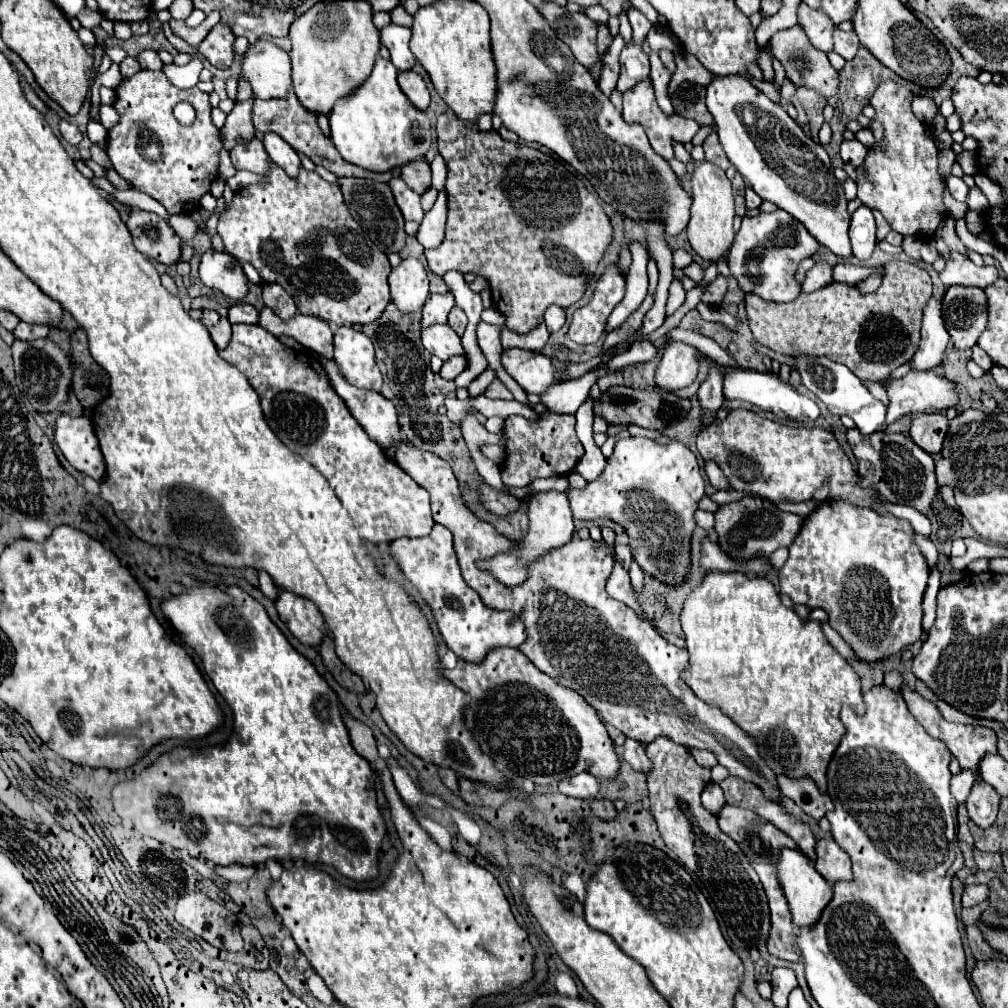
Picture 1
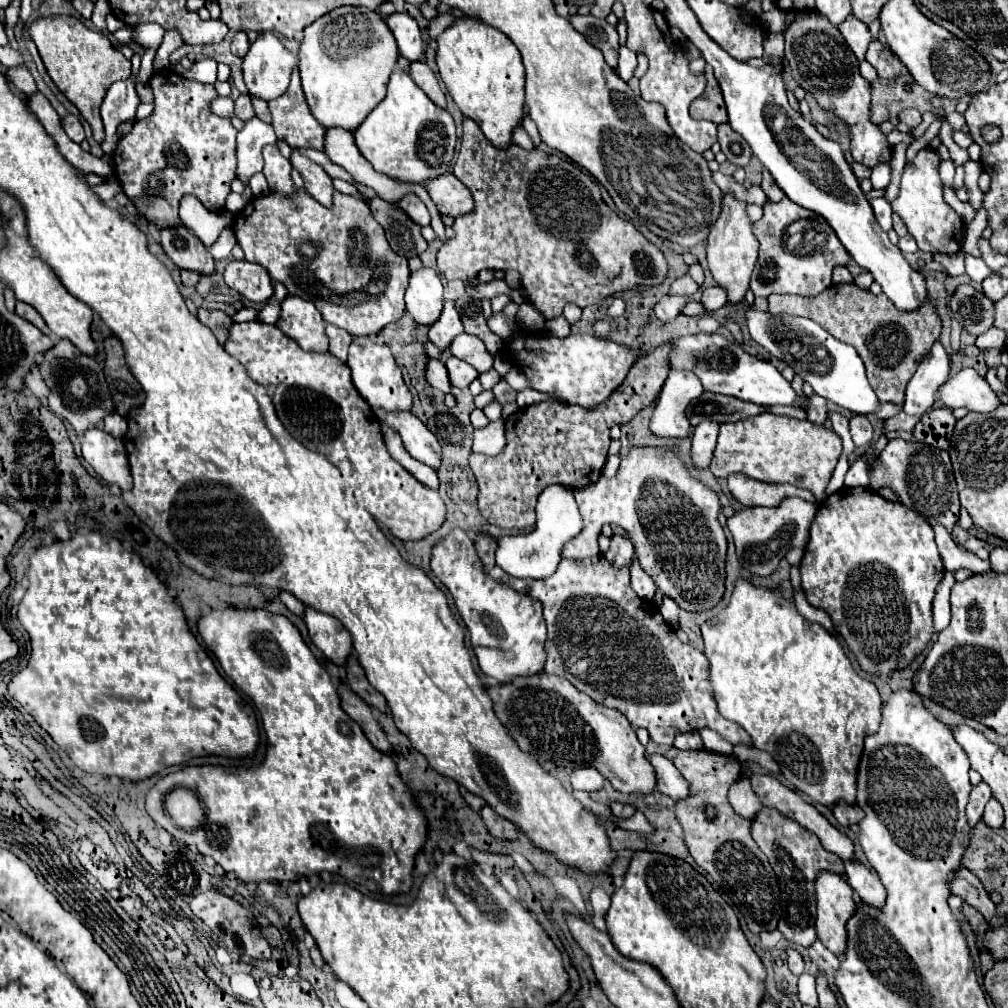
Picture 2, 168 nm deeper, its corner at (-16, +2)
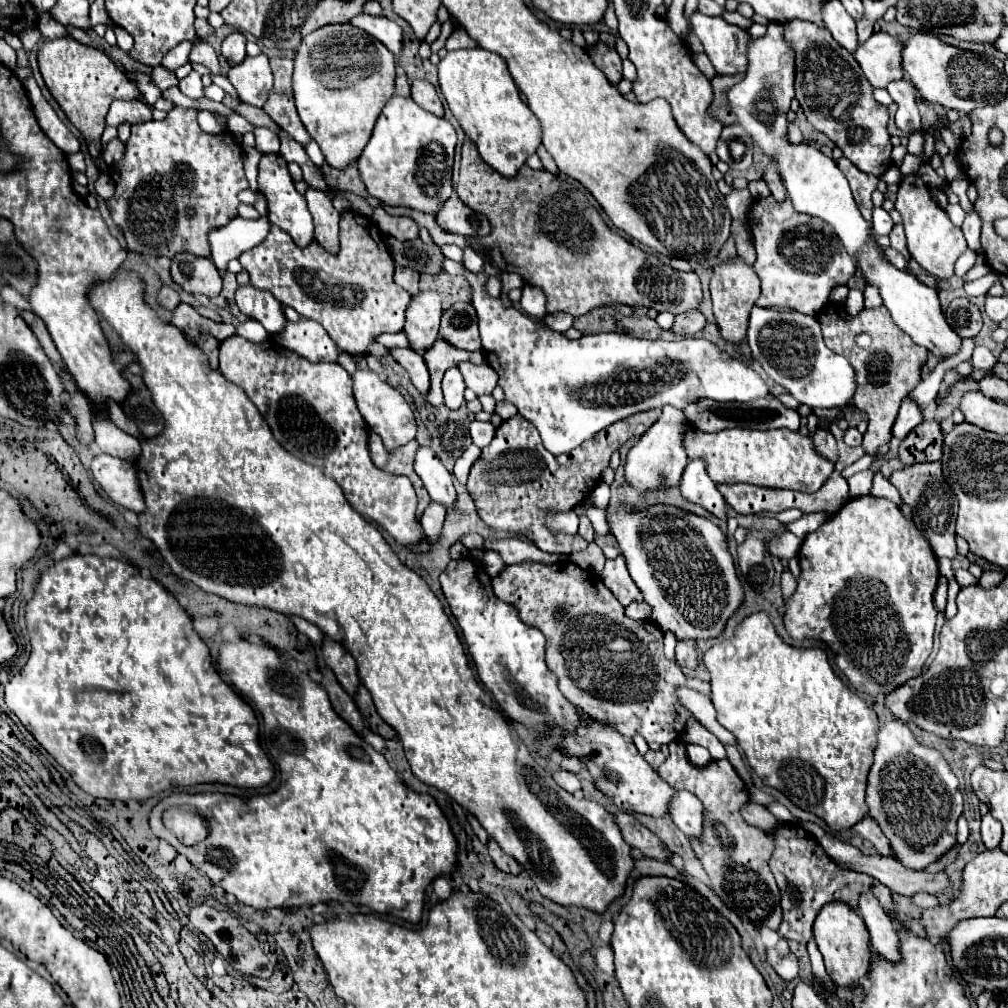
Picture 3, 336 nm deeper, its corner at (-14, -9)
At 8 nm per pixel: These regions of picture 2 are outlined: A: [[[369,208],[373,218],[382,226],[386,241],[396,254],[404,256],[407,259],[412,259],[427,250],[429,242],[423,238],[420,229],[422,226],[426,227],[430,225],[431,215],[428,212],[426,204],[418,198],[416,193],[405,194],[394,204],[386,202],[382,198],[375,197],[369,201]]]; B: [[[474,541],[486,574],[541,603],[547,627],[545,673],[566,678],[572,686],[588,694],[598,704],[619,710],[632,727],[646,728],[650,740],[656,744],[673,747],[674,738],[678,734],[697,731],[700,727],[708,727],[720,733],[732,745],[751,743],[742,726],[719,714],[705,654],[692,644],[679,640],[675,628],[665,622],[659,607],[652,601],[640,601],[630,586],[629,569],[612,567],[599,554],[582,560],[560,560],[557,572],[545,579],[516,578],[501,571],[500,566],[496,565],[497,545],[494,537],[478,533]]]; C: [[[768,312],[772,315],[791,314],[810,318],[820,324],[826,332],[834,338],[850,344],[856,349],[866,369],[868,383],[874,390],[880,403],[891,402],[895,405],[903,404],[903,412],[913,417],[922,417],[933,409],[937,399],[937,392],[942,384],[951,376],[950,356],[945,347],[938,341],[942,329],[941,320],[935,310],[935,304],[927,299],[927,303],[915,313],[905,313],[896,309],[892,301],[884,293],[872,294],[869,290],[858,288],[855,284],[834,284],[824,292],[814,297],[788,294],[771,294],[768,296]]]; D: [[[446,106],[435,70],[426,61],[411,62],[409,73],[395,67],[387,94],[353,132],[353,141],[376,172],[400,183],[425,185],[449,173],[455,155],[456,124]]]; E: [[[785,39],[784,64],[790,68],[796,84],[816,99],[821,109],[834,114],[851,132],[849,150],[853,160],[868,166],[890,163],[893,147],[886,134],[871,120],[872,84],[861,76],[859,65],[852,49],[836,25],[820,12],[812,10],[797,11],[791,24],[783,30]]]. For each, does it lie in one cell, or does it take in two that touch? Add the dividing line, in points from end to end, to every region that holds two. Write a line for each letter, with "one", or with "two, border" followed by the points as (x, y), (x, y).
A: two, border (394, 203), (416, 224), (421, 226)
B: one
C: two, border (937, 341), (919, 362), (907, 382), (903, 403)
D: two, border (409, 73), (411, 79), (425, 95), (433, 103), (445, 109)
E: one

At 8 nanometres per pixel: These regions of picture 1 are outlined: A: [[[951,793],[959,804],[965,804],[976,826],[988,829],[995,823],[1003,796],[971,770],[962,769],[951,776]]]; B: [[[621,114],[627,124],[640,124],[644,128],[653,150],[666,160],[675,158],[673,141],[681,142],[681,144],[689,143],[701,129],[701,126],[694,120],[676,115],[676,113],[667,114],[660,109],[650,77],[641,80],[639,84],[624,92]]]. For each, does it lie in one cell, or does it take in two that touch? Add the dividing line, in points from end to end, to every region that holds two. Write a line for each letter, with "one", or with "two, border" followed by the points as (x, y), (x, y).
A: two, border (978, 778), (971, 785), (964, 800), (965, 803)
B: one

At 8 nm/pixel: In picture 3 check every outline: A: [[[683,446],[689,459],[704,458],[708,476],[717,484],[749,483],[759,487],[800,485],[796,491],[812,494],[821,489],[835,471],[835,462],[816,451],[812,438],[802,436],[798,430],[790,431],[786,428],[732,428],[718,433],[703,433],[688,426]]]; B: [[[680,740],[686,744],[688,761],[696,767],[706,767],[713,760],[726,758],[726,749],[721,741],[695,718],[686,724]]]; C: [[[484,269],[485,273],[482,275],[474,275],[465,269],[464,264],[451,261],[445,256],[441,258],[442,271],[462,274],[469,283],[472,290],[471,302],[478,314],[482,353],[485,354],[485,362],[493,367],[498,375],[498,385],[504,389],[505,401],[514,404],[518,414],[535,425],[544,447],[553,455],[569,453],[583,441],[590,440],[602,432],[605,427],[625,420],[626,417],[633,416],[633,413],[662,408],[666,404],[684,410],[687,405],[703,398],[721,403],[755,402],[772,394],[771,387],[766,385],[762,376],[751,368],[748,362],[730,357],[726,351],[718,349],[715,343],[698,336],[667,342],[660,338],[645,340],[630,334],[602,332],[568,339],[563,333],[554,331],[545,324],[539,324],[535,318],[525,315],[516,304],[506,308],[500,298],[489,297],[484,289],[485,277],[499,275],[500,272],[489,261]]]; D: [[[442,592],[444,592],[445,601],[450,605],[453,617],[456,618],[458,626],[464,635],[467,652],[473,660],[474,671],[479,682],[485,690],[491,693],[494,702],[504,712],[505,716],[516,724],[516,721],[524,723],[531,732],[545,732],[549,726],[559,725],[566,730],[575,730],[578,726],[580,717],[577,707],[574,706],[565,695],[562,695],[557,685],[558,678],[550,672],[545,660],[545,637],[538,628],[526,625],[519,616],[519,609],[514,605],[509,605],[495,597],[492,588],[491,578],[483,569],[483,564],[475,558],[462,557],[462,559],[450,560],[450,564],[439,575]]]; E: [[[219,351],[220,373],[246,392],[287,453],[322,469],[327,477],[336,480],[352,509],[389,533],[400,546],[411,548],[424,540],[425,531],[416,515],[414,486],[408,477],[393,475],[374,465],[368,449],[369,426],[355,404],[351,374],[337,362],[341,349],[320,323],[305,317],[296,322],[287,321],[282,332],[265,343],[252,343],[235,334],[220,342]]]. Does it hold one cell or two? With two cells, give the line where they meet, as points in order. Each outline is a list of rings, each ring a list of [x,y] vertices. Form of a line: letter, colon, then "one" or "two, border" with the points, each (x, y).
A: one
B: two, border (686, 744), (694, 743), (703, 746), (713, 759)
C: one
D: one
E: two, border (271, 339), (311, 362), (336, 362)

